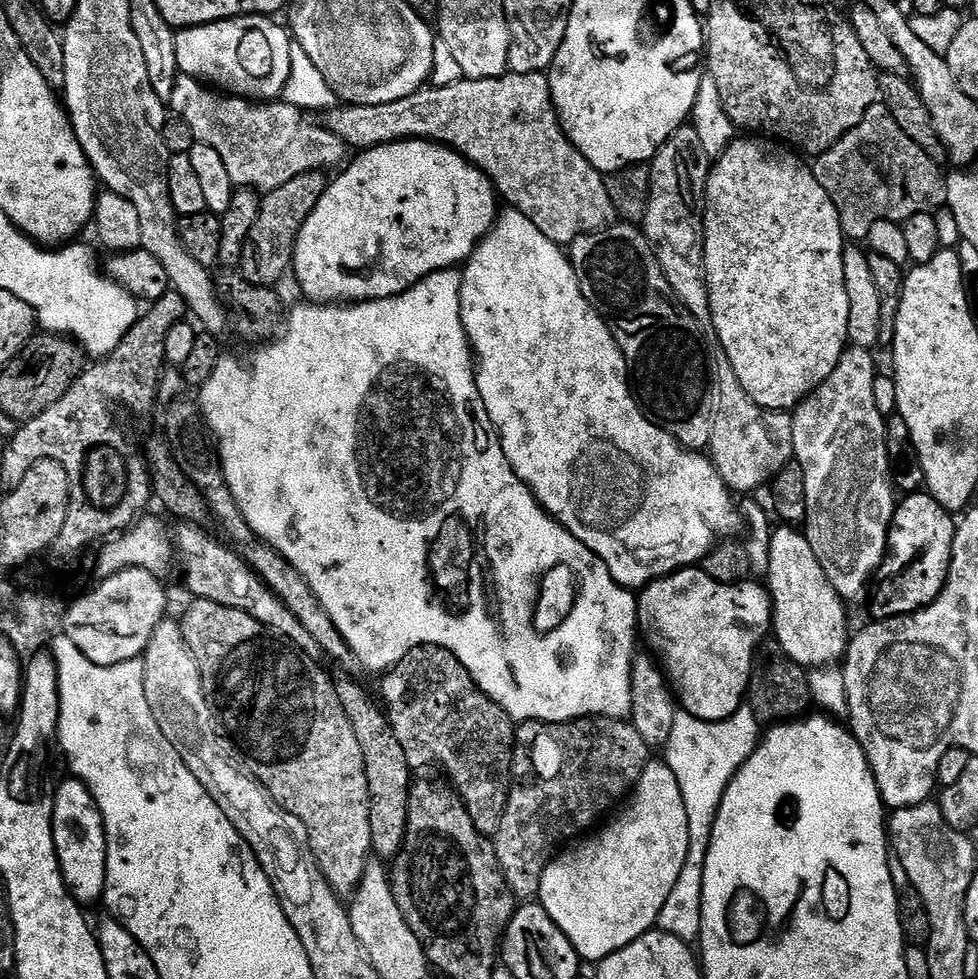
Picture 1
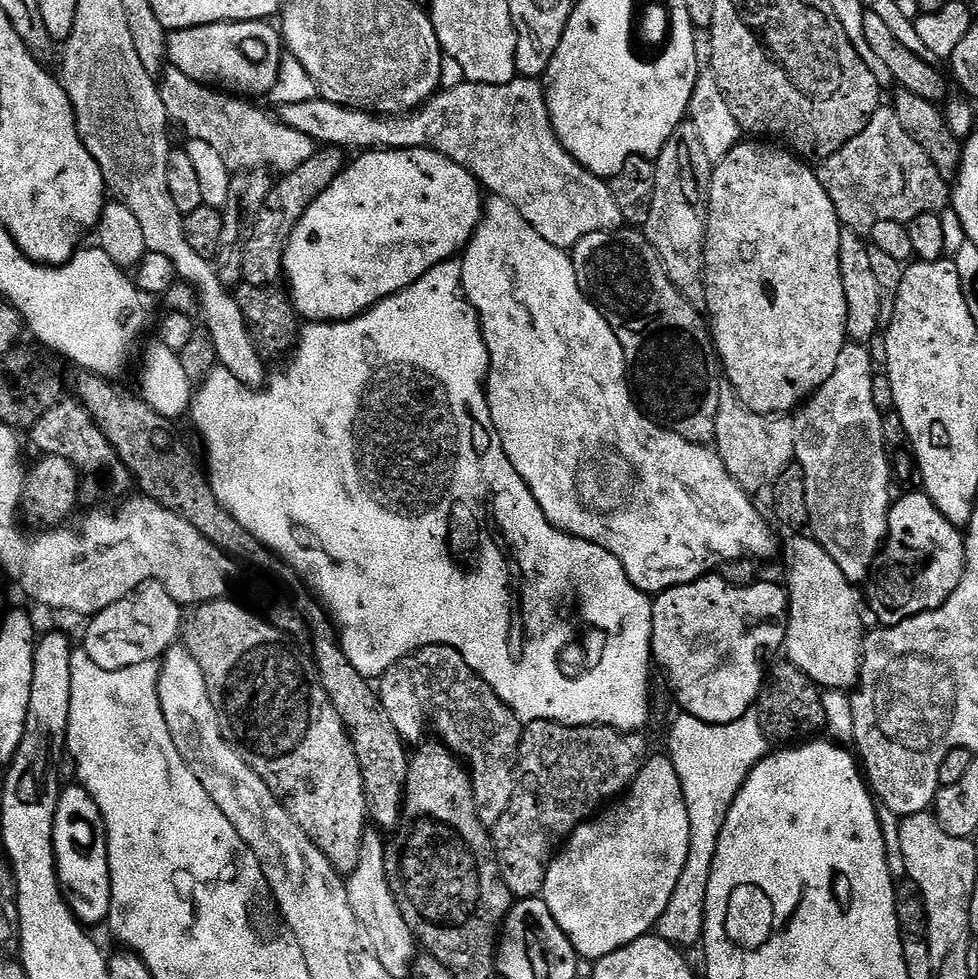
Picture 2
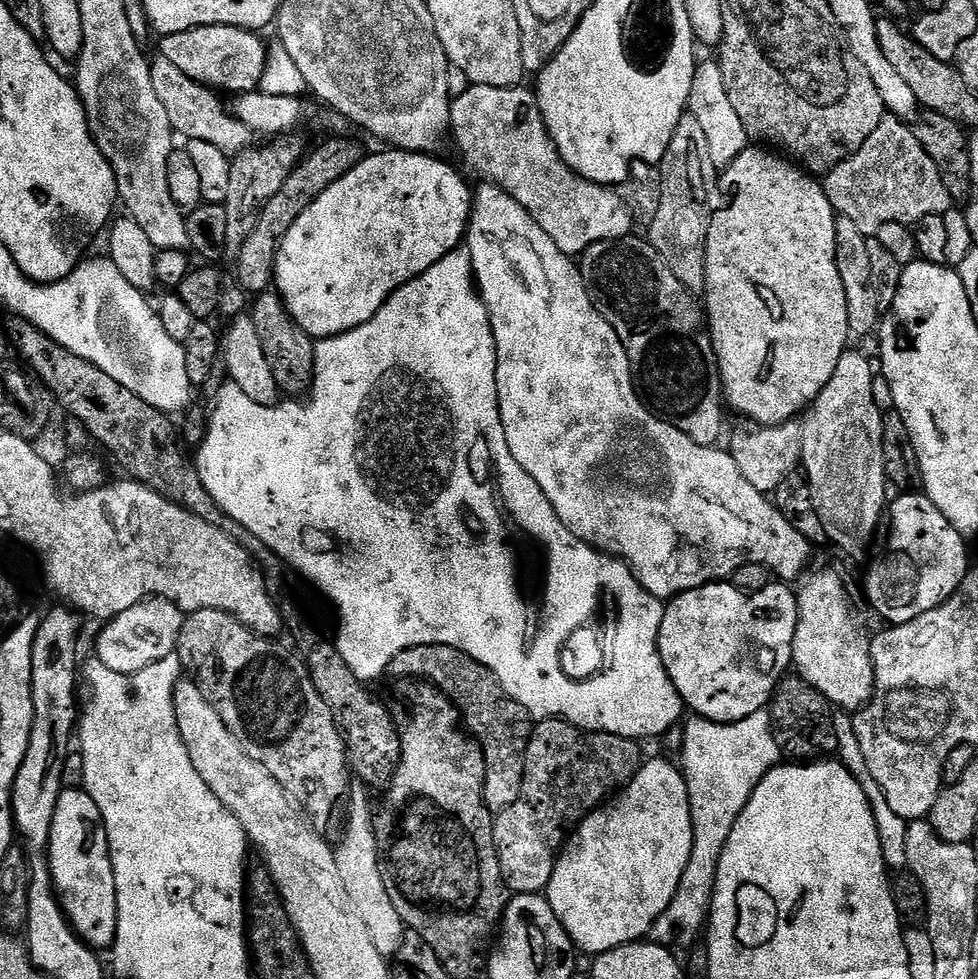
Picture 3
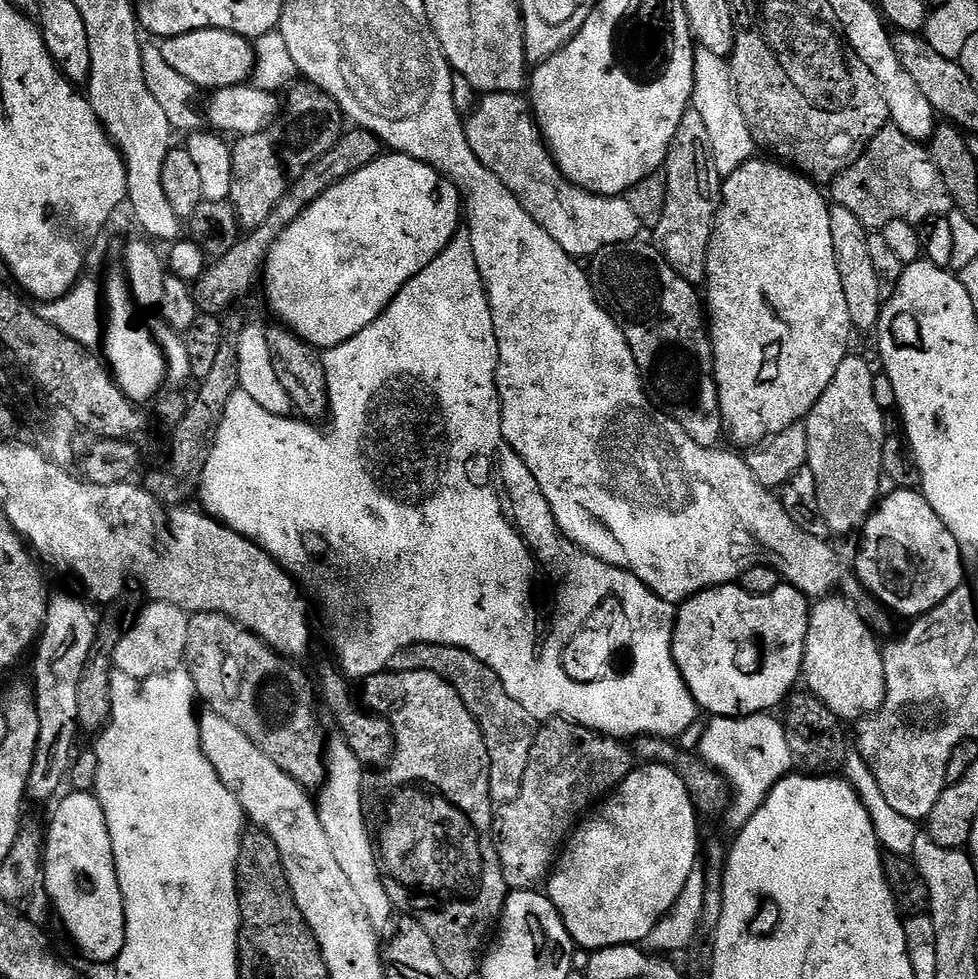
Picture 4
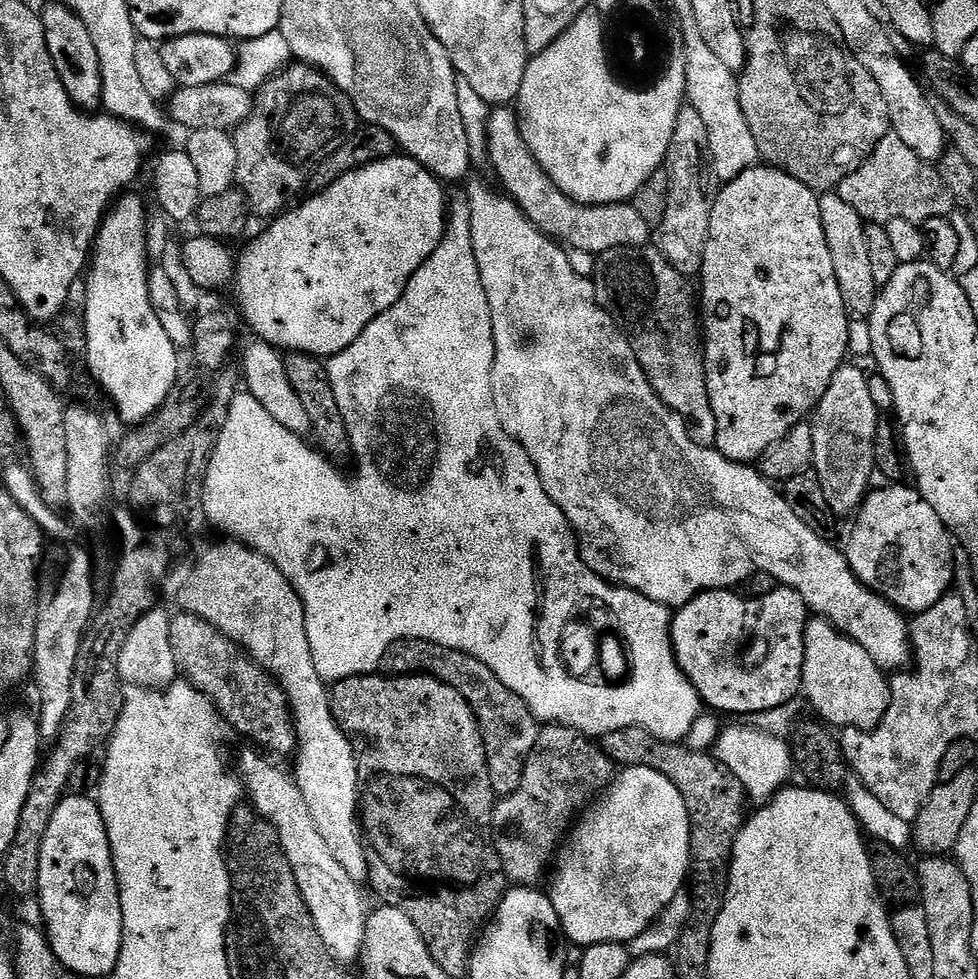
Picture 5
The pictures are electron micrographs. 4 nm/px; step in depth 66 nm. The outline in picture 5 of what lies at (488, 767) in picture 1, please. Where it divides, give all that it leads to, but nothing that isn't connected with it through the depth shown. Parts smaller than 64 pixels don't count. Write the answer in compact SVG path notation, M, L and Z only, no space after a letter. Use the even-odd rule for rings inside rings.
M400 640L392 644L390 650L386 650L382 668L385 673L394 676L423 674L454 686L454 690L458 690L458 694L462 694L462 698L470 702L476 721L484 732L484 742L488 745L489 753L493 757L500 756L500 768L490 767L492 791L497 797L503 798L518 790L528 756L535 750L540 737L541 725L526 702L522 702L522 698L518 698L514 690L507 688L494 674L494 670L490 670L490 666L478 662L478 658L462 650L438 646L425 640Z

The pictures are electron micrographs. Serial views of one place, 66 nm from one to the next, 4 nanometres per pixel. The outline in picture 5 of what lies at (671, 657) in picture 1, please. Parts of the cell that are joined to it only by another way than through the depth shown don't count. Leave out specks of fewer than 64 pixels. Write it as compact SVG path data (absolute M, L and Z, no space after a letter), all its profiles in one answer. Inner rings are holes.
M777 586L765 596L756 596L752 600L743 600L738 593L736 590L703 592L679 609L673 617L672 648L676 651L676 661L681 670L713 713L733 712L736 716L748 718L757 712L791 704L801 695L804 635L808 629L810 609L802 594L792 588Z

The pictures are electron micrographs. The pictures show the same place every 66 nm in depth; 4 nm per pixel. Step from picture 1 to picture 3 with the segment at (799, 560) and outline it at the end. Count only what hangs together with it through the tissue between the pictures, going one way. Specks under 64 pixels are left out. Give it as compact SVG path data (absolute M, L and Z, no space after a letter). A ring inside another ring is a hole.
M816 572L810 576L799 585L796 597L800 621L792 647L795 671L837 709L859 710L876 689L870 632L860 625L838 573Z

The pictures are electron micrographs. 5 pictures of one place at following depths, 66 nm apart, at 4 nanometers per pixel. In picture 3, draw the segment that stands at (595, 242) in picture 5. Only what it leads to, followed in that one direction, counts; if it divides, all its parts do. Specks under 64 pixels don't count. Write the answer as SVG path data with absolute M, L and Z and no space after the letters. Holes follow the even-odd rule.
M471 85L465 92L451 101L449 110L450 122L448 130L450 140L456 143L460 156L477 172L481 181L497 184L550 238L554 238L554 246L568 256L579 257L594 242L621 240L633 231L634 223L630 210L622 202L616 190L603 184L595 184L582 178L570 166L560 161L558 150L550 138L536 101L536 93L531 87L517 86L499 88L498 86Z

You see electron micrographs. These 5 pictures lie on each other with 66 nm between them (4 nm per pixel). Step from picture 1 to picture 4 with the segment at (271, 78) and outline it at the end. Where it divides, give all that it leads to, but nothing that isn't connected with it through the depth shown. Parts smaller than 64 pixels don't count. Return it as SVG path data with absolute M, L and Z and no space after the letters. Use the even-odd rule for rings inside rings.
M217 28L169 36L160 44L160 49L166 63L173 70L178 70L182 78L190 78L197 90L215 90L245 83L249 79L254 59L254 48L249 37Z

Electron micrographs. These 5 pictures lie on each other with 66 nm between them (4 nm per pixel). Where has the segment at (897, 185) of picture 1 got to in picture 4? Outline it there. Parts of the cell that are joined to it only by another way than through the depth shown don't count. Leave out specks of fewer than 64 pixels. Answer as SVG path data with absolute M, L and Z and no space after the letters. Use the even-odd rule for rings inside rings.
M885 126L865 146L860 157L846 171L838 173L830 191L831 199L839 207L850 210L869 230L882 230L886 222L895 220L919 225L931 216L947 216L953 209L946 182L942 182L942 174L934 166L927 147L891 126Z

